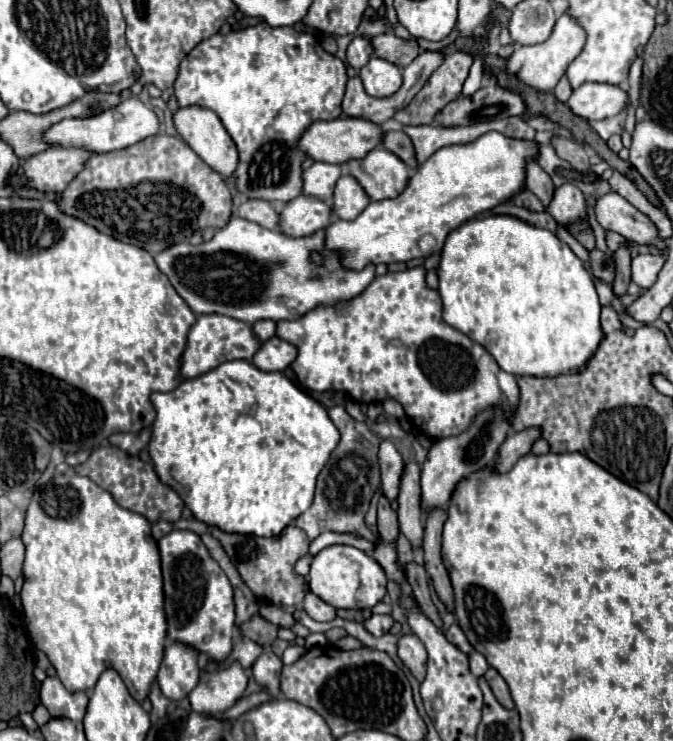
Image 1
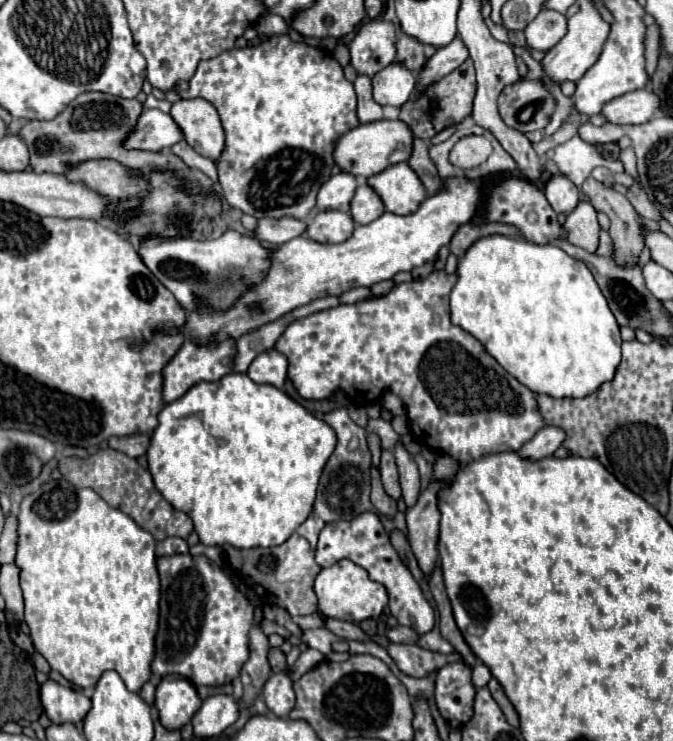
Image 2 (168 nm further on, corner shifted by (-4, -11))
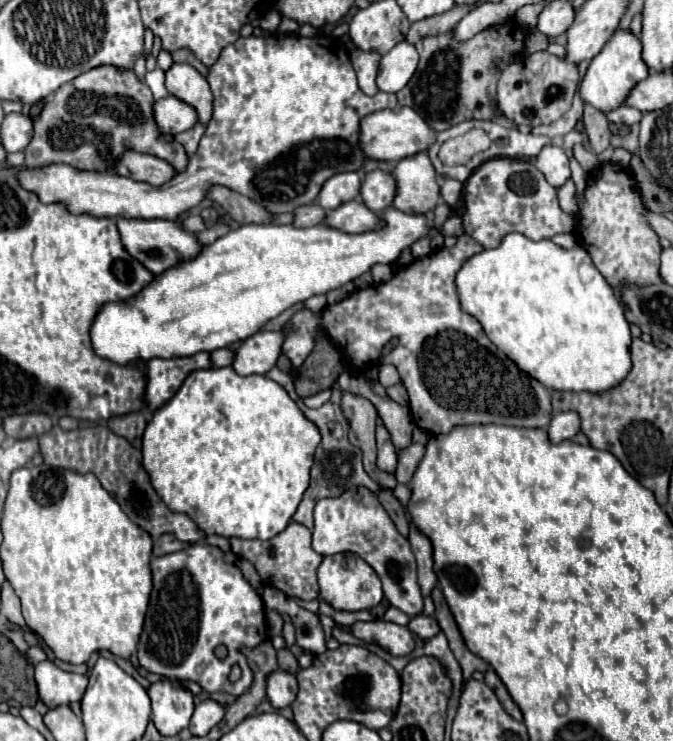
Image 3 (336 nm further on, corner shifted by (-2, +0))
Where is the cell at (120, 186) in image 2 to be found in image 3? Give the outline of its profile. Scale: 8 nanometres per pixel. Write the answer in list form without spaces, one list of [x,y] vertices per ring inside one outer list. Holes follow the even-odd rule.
[[[124,152],[116,164],[116,174],[138,182],[148,182],[152,186],[162,186],[176,176],[176,170],[162,158],[140,152]]]

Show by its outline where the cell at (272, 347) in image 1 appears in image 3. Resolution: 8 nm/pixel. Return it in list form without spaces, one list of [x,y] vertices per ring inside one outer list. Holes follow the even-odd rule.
[[[260,330],[252,334],[250,338],[242,340],[238,348],[234,348],[232,368],[242,376],[266,374],[272,366],[276,366],[284,338],[286,338],[284,332]]]

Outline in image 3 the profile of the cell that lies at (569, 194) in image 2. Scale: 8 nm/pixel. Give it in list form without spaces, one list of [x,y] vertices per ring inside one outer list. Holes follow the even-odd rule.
[[[544,146],[540,154],[536,156],[536,168],[546,176],[546,180],[554,186],[560,188],[568,178],[570,178],[570,168],[568,168],[568,156],[564,148],[560,146]]]

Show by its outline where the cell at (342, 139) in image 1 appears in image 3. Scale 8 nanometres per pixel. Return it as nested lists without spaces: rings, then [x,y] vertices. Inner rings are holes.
[[[408,106],[394,108],[394,110],[380,110],[368,114],[360,126],[360,144],[364,154],[372,160],[402,160],[414,156],[422,150],[428,150],[436,142],[436,132]]]

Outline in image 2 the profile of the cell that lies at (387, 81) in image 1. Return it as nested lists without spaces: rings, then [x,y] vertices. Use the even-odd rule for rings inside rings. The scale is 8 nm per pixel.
[[[390,63],[372,77],[374,101],[380,105],[402,107],[410,99],[414,83],[414,73],[406,71],[406,67],[402,67],[400,63]]]

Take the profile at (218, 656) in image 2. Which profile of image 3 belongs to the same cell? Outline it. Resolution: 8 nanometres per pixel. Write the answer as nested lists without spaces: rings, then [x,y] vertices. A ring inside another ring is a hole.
[[[188,546],[180,552],[172,552],[166,556],[152,558],[152,594],[150,604],[146,612],[146,624],[144,632],[140,634],[138,642],[138,662],[142,668],[146,668],[152,674],[162,674],[176,680],[192,680],[202,686],[206,692],[230,692],[234,696],[240,696],[250,690],[254,674],[248,666],[248,660],[244,654],[238,652],[240,646],[256,648],[260,642],[268,640],[268,624],[266,624],[266,610],[264,602],[258,596],[258,592],[250,586],[250,582],[242,576],[240,568],[236,564],[228,564],[224,560],[224,552],[218,546]],[[216,646],[226,646],[228,656],[224,660],[216,658],[214,650]],[[232,666],[240,666],[242,676],[238,682],[228,682]]]

